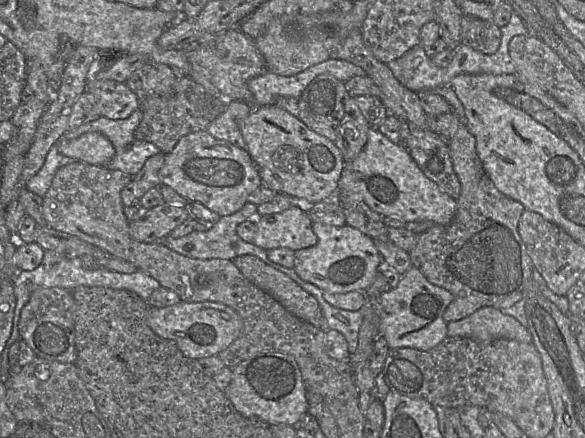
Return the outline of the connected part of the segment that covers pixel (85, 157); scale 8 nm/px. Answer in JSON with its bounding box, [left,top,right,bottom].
[60,132,115,166]

